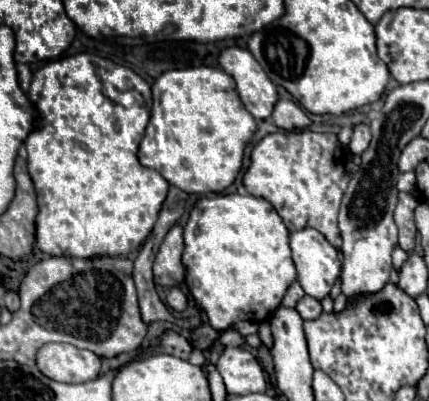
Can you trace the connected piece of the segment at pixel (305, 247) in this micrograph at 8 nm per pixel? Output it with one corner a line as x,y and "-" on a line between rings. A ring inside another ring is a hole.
302,229
290,235
292,259
298,269
298,283
304,293
322,301
338,281
342,265
336,249
316,229

